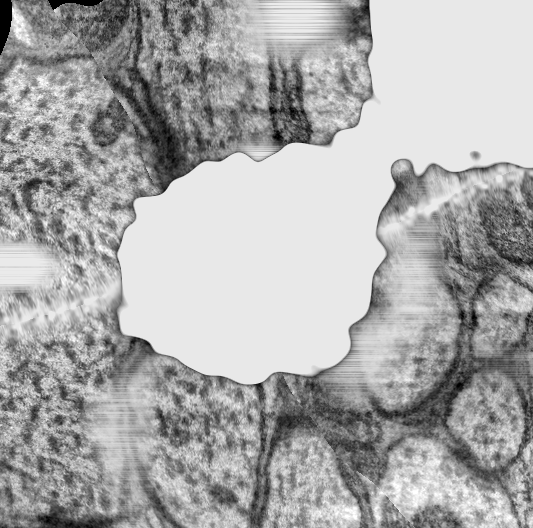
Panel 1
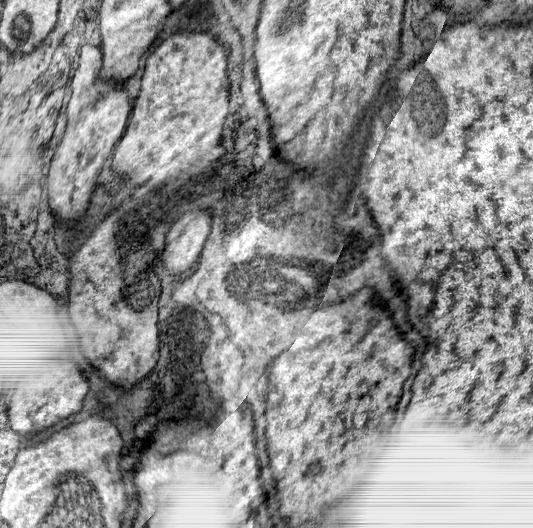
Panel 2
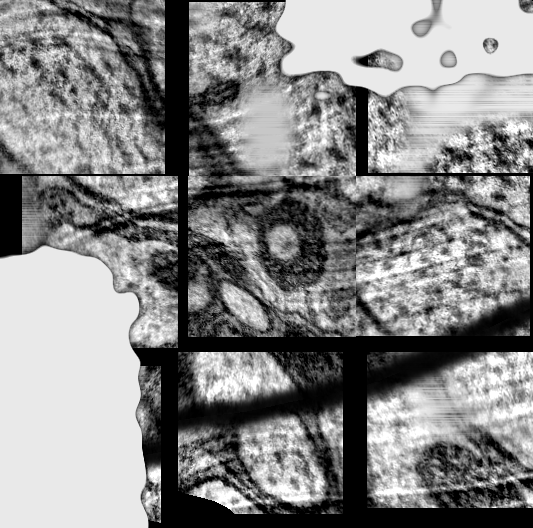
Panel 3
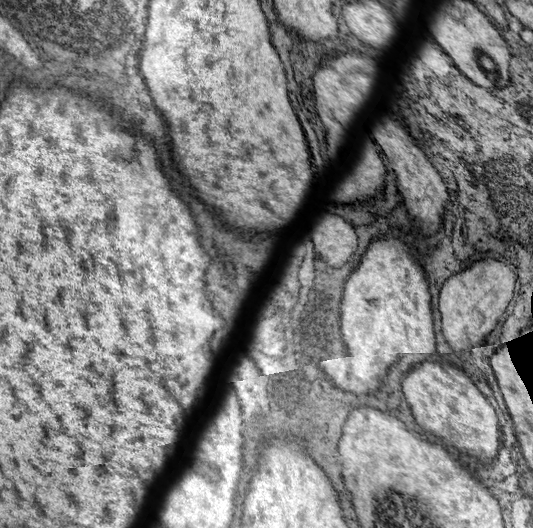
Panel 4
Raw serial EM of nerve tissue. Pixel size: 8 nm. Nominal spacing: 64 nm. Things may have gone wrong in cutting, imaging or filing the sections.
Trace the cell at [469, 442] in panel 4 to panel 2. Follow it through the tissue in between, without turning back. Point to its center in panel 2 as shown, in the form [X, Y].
[51, 392]

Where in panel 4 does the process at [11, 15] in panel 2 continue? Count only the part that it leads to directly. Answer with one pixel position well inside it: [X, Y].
[457, 25]

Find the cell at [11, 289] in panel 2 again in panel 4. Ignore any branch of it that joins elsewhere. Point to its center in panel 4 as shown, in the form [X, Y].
[469, 305]

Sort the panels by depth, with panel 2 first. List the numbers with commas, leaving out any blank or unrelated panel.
2, 1, 3, 4

